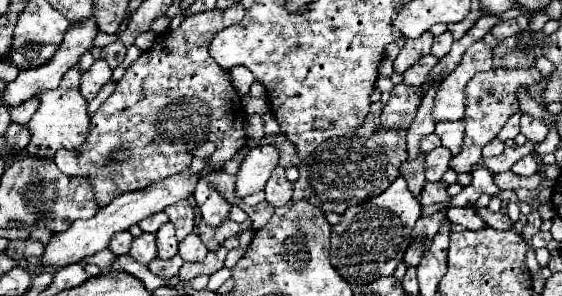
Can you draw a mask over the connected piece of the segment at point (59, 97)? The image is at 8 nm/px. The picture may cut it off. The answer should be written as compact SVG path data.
M78 65L66 71L66 75L60 81L60 87L54 91L40 93L40 107L28 121L28 127L32 131L32 141L28 143L26 151L32 157L54 157L58 149L76 149L80 147L88 133L90 133L90 115L86 109L86 99L80 95L80 77L82 71Z

